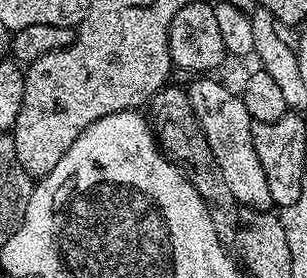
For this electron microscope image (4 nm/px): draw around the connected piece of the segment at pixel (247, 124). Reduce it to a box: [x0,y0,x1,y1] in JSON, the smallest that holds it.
[187,75,273,210]

